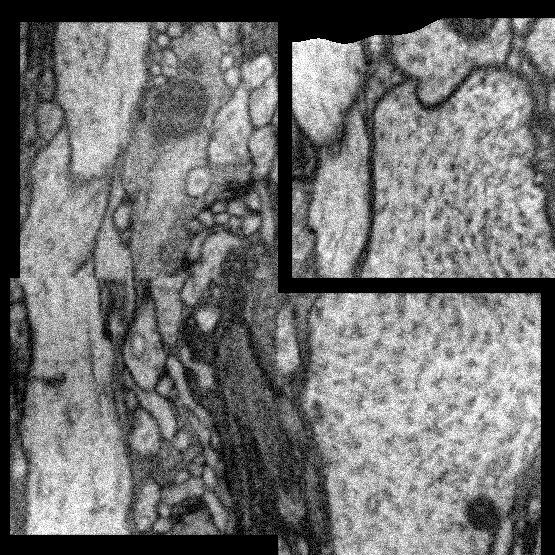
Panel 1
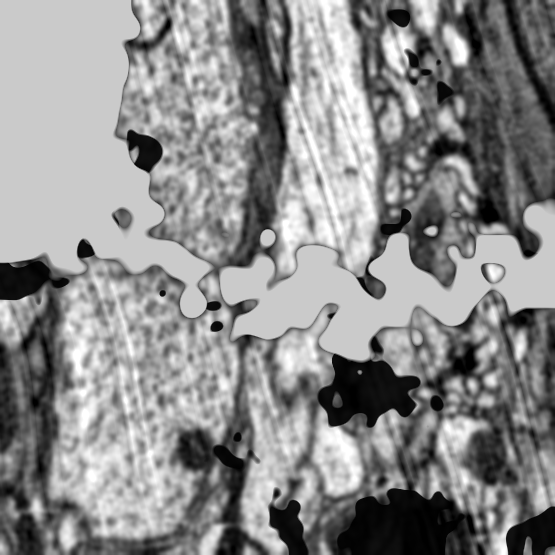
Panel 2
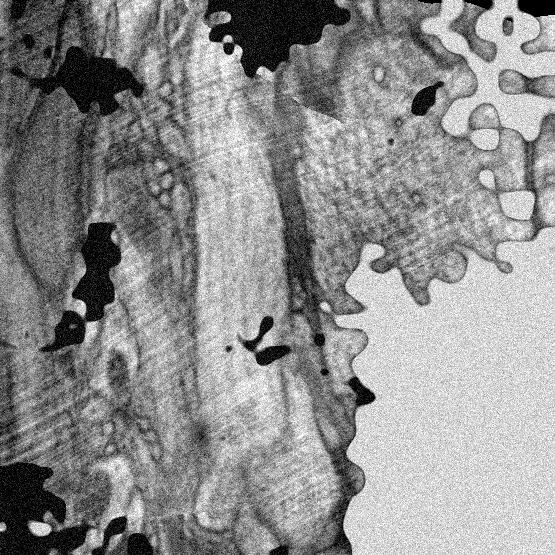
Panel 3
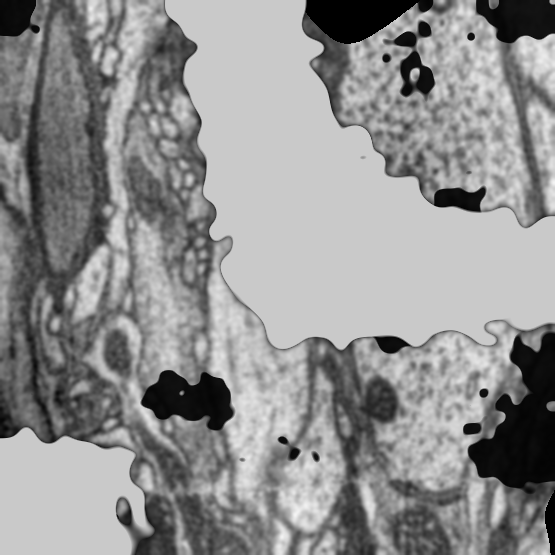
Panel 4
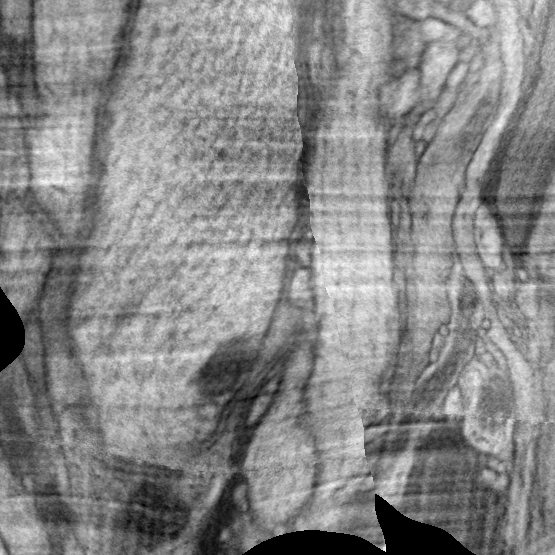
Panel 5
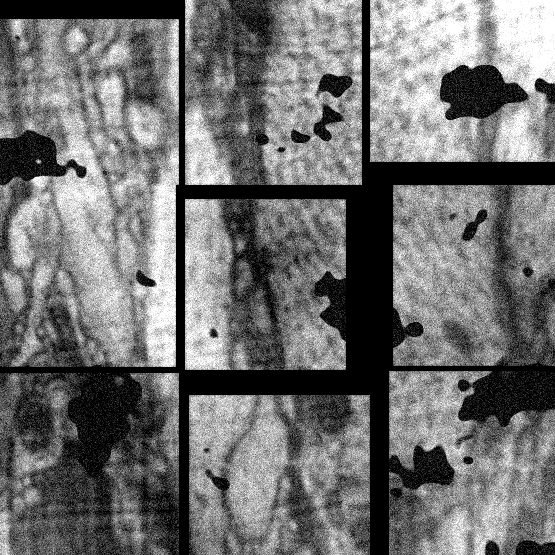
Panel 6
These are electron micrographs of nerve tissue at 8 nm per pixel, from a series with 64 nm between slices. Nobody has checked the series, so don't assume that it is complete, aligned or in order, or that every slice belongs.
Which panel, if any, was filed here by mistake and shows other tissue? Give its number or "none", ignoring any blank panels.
none

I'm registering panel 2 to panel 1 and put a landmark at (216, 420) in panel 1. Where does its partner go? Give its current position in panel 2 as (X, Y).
(464, 93)

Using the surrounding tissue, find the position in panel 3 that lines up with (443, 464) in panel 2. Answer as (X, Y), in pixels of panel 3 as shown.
(130, 502)

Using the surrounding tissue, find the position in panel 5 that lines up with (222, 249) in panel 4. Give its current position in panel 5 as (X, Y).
(378, 194)

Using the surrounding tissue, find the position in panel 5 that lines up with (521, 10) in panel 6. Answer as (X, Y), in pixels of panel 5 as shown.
(86, 44)

